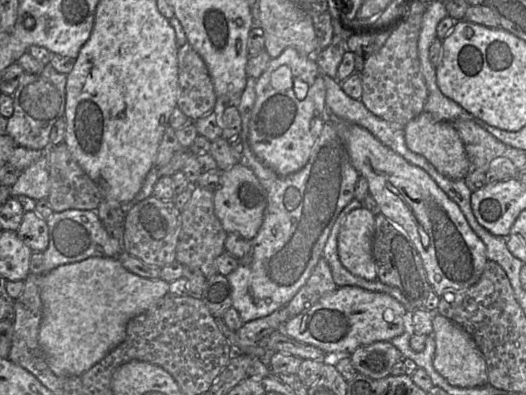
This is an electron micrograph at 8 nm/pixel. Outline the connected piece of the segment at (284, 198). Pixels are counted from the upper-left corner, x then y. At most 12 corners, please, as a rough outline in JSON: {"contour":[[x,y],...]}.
{"contour":[[256,79],[238,102],[241,162],[267,193],[227,275],[243,323],[306,283],[359,173],[327,120],[280,176],[249,144]]}

